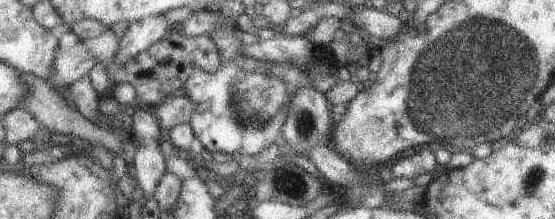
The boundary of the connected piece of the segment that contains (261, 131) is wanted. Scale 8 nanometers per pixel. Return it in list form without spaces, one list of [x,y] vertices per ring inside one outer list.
[[[314,47],[304,65],[262,63],[250,57],[234,57],[214,73],[192,69],[184,81],[184,97],[194,103],[190,127],[204,149],[218,153],[240,153],[254,157],[272,143],[280,143],[280,131],[286,123],[286,103],[298,89],[312,87],[312,67],[338,69],[336,59],[326,47]]]

